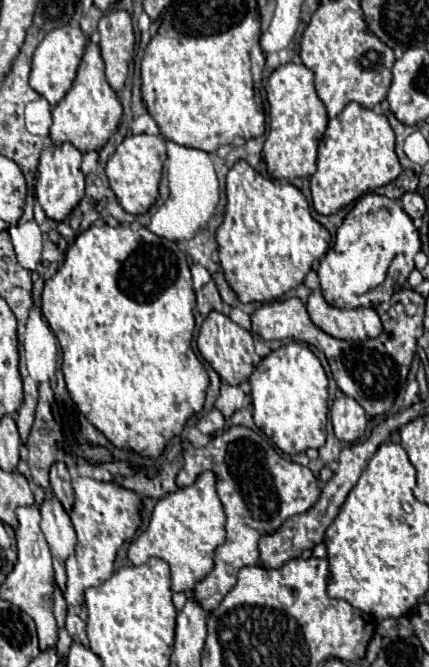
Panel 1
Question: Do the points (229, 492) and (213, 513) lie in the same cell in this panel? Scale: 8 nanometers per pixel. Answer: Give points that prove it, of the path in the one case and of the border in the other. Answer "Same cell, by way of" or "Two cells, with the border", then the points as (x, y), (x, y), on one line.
Two cells, with the border (215, 553), (224, 544), (226, 539), (226, 515), (217, 493), (219, 477), (217, 477), (216, 472), (211, 470), (205, 471), (202, 474)

